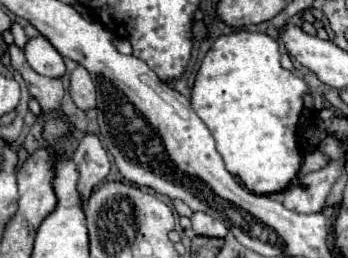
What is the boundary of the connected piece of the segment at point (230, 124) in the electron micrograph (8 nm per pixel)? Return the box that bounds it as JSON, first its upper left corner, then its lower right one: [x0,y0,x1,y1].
[192,31,310,195]

